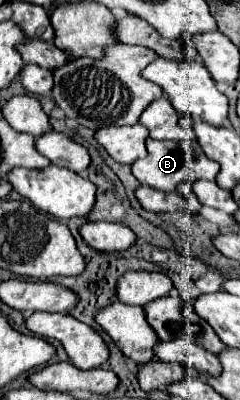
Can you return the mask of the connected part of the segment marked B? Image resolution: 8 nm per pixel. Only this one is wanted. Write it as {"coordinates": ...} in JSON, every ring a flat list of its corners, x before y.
{"coordinates":[[149,137,147,141,147,157,133,161,131,165,133,175,139,183,149,185,159,191,175,191,179,183,191,179,209,179,215,181,219,173,219,165,209,161,197,143,181,143,181,141,155,141]]}

